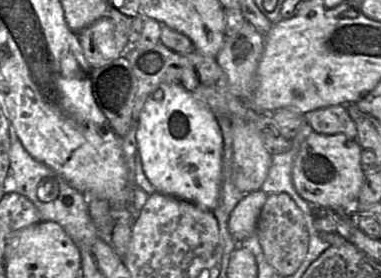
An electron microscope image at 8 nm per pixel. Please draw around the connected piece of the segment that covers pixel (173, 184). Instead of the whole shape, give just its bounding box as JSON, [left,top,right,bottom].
[137,83,223,211]

